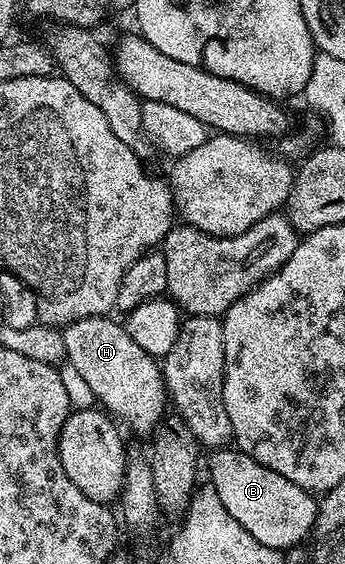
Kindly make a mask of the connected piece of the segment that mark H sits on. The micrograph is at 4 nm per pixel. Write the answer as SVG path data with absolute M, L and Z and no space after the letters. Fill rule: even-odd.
M107 315L76 320L64 326L62 333L68 366L84 378L102 408L133 432L150 436L160 426L165 403L167 405L163 372L156 358L129 337L124 324L111 320Z

